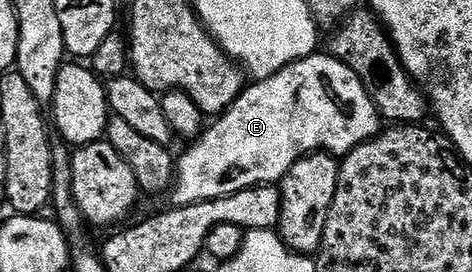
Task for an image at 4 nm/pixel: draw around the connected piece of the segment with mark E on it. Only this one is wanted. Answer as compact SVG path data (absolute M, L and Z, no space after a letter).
M313 54L294 61L268 78L254 80L251 88L250 85L243 87L232 107L217 117L211 123L214 125L211 128L209 125L187 147L191 148L182 157L177 157L176 175L168 196L173 207L183 208L196 202L231 196L240 190L277 185L296 161L314 152L328 152L335 158L342 158L356 146L366 144L378 135L378 108L364 90L360 78L356 78L354 71L335 56L320 55Z

